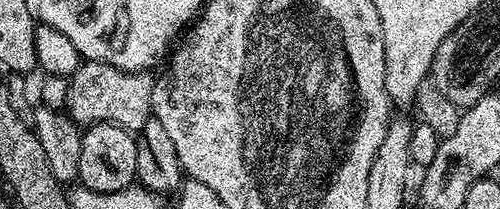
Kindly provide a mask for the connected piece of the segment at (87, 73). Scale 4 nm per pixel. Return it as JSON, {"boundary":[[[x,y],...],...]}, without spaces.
{"boundary":[[[81,61],[68,84],[66,113],[81,128],[109,122],[123,130],[143,131],[152,117],[152,76],[148,72],[119,70],[105,62]]]}

